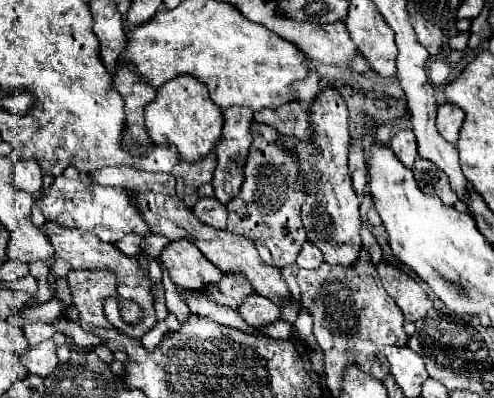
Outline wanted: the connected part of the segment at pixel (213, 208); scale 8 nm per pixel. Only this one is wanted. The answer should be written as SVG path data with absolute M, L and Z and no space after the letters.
M201 197L195 205L193 205L193 213L197 215L197 219L201 219L203 223L217 227L217 229L225 229L225 221L227 221L227 207L223 203L219 203L215 197Z

